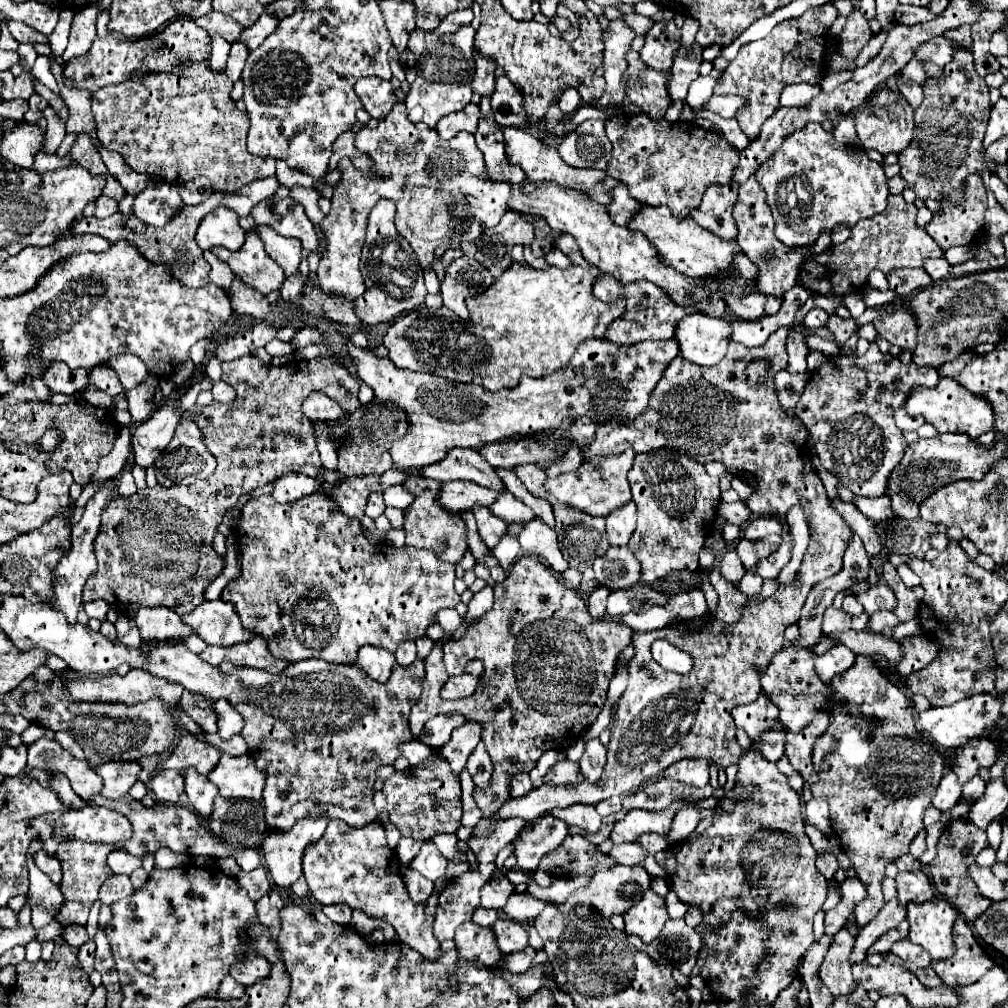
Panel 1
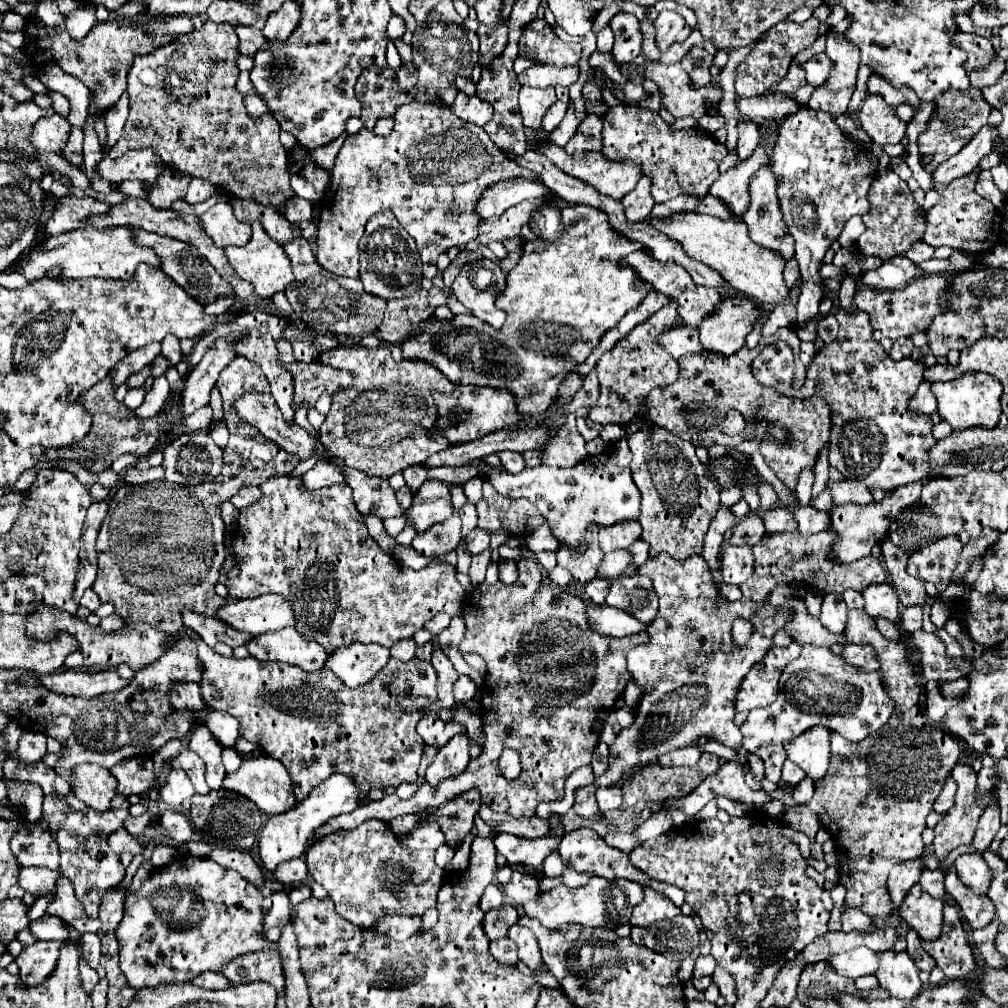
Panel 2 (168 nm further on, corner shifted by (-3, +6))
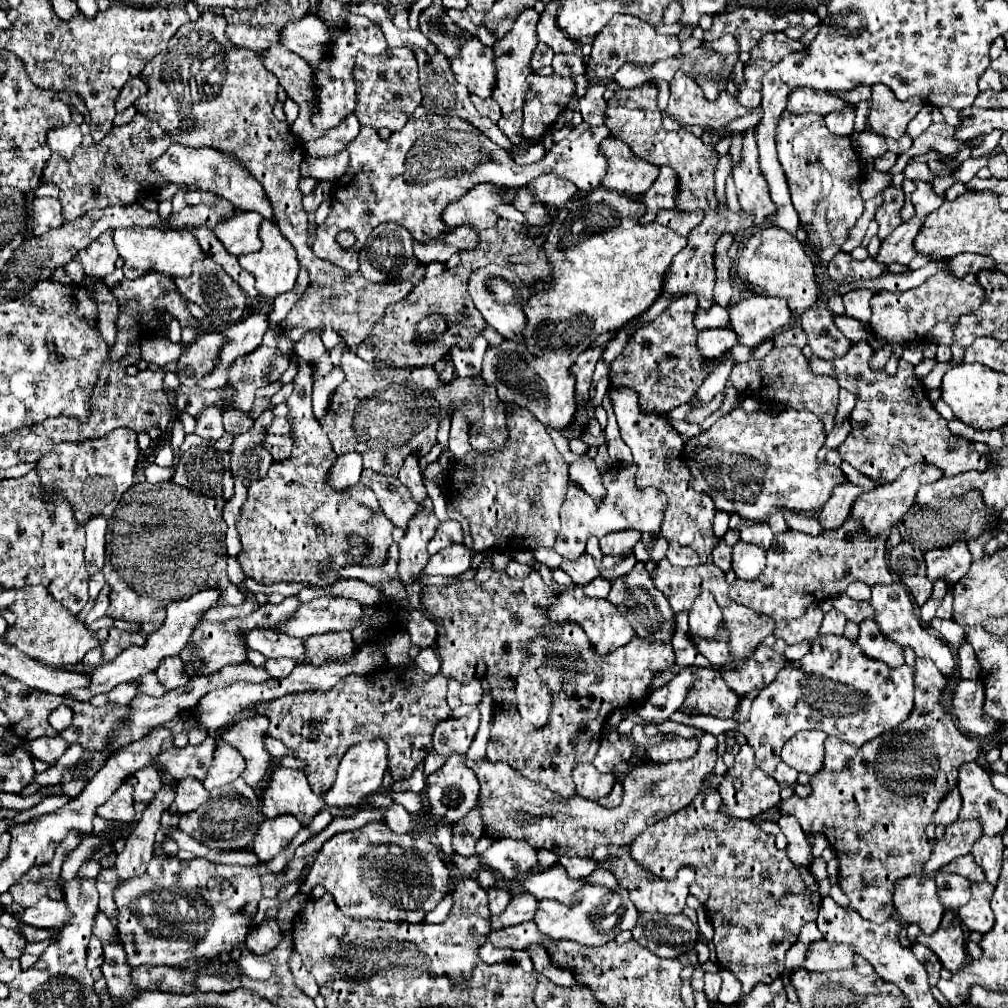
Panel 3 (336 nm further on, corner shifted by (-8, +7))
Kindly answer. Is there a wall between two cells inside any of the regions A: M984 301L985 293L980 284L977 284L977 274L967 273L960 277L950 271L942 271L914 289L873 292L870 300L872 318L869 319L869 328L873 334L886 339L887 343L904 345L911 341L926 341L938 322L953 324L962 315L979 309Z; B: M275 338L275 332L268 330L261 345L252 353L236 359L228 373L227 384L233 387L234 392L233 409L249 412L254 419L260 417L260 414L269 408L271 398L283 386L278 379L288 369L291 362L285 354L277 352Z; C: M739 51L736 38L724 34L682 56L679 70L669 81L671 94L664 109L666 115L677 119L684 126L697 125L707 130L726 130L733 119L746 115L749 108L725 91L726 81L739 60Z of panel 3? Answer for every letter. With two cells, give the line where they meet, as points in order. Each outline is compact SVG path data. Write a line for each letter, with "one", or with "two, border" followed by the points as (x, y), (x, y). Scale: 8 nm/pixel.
A: one
B: two, border (278, 382), (275, 381), (260, 387), (254, 393), (254, 399), (249, 411)
C: two, border (679, 70), (681, 69), (689, 75), (708, 99), (715, 99), (724, 90)

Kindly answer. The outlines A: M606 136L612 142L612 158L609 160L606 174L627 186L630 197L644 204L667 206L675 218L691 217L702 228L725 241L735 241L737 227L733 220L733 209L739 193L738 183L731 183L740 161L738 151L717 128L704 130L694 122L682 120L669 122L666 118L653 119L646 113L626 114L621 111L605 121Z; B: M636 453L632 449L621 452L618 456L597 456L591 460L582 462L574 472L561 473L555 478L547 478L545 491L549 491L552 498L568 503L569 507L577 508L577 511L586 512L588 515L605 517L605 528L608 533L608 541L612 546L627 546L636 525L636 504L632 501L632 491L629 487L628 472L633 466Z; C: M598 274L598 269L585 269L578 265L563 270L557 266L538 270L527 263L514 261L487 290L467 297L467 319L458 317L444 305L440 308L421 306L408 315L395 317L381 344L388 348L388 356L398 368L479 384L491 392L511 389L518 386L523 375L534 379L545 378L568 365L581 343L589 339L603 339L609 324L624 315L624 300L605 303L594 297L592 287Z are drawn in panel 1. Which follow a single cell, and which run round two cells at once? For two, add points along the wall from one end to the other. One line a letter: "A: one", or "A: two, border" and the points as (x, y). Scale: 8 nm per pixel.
A: two, border (730, 183), (716, 183), (709, 186), (703, 193), (697, 208), (691, 212), (691, 216)
B: two, border (631, 501), (626, 502), (604, 516)
C: one

